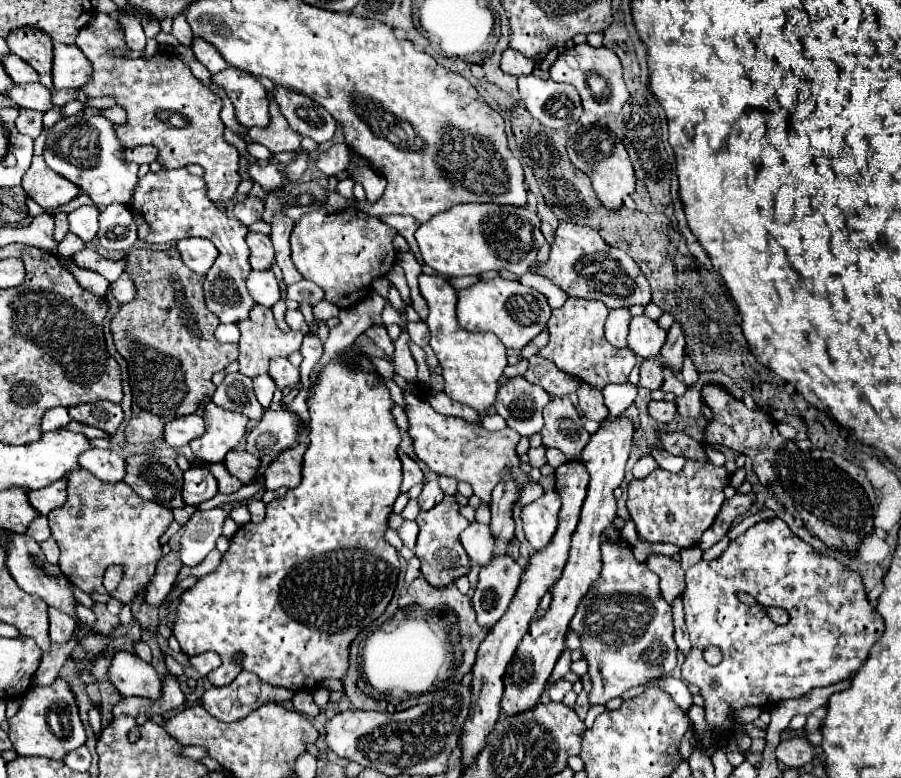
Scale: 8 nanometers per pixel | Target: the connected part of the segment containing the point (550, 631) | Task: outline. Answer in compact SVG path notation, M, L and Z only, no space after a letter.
M621 417L607 419L599 427L599 431L595 435L591 435L591 441L581 451L581 461L585 463L585 467L591 475L591 483L589 483L589 491L587 491L587 497L585 497L585 503L581 509L579 527L573 533L571 551L569 551L569 559L563 569L563 575L553 587L553 593L551 593L553 601L551 601L549 611L541 619L535 619L531 623L531 627L525 633L525 637L521 639L511 663L507 665L507 671L503 677L505 693L501 699L503 715L517 715L517 713L529 711L531 707L535 707L539 703L539 695L545 691L547 679L549 679L561 651L565 649L565 633L569 631L571 617L575 615L581 597L589 591L593 581L599 577L601 533L611 525L611 521L617 513L613 489L619 487L625 477L625 463L629 459L631 439L633 439L631 419L621 419Z

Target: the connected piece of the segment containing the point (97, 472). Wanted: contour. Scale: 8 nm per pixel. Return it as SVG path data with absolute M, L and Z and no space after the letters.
M89 449L79 457L79 465L87 471L91 471L97 479L107 483L123 481L125 477L125 459L119 457L111 449Z

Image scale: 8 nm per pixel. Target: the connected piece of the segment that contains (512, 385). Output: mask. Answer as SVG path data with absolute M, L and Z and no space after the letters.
M521 377L509 379L499 387L493 409L515 429L521 437L529 437L543 429L543 407L549 403L547 391Z

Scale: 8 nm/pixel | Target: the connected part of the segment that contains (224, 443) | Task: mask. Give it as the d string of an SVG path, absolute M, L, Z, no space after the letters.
M213 401L205 405L203 411L205 419L205 435L199 439L193 439L191 451L195 457L207 461L207 463L221 463L227 455L227 451L235 449L241 437L247 429L247 417L221 409Z

